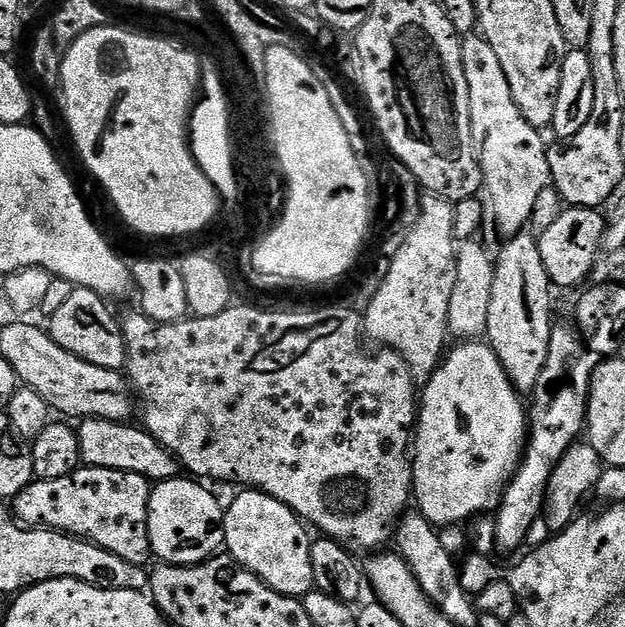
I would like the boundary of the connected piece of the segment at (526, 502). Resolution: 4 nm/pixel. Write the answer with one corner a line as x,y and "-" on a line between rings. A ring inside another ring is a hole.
558,321
551,332
547,364
539,372
537,387
531,392
531,431
521,465
495,511
497,550
517,550
526,545
532,524
542,517
548,482
569,446
582,437
589,417
589,393
593,372
599,365
594,353
572,321

